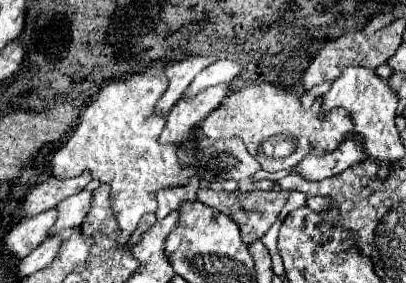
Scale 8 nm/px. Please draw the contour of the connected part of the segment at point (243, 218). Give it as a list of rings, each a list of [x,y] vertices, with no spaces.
[[[200,188],[197,192],[197,200],[200,200],[202,204],[206,206],[212,206],[214,210],[220,210],[222,214],[230,216],[238,226],[240,226],[240,236],[242,236],[242,242],[246,246],[250,246],[252,242],[260,240],[268,228],[276,222],[276,216],[280,214],[286,198],[288,198],[288,190],[252,190],[252,192],[236,192],[236,194],[222,194],[222,192],[214,192],[210,188]]]

